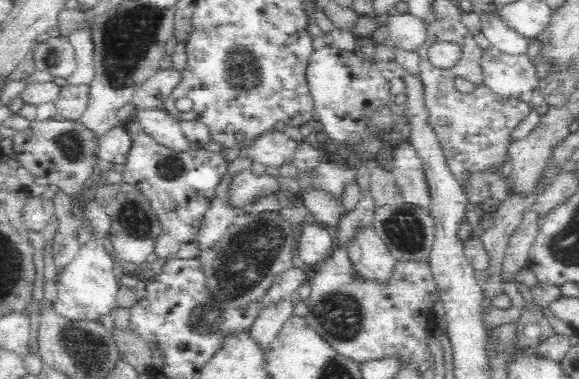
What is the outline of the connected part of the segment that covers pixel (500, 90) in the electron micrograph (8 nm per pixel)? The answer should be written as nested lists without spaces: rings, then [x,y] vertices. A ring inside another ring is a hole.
[[[490,44],[486,49],[483,49],[479,64],[482,71],[483,87],[507,100],[515,99],[531,104],[531,108],[539,114],[540,118],[547,114],[549,104],[541,92],[540,81],[537,79],[532,60],[526,52],[509,54]]]

